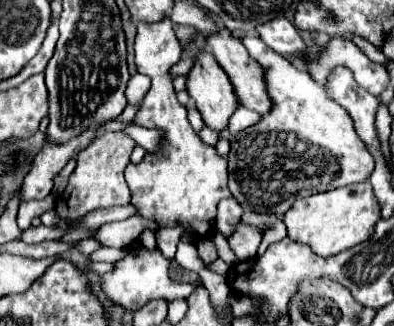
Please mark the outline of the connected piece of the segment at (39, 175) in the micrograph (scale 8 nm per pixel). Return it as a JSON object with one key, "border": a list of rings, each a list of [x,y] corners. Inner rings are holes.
{"border":[[[97,129],[83,131],[83,135],[71,139],[69,143],[63,145],[43,145],[43,149],[35,155],[29,173],[23,179],[21,187],[21,201],[33,201],[33,199],[45,199],[51,193],[53,187],[53,177],[65,167],[65,163],[85,149],[91,139],[95,137]]]}

